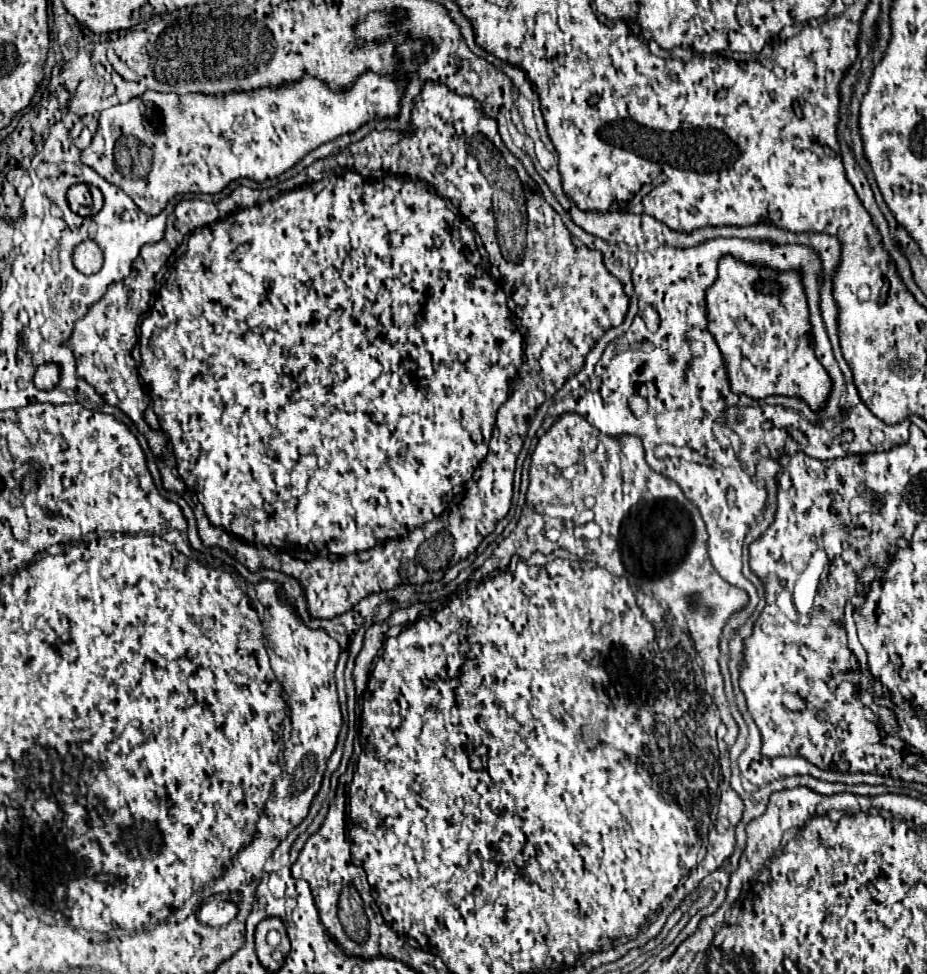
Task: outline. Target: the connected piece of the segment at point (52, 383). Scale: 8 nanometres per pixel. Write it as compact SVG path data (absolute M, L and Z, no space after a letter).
M45 362L35 368L33 384L39 390L53 390L59 384L59 366L55 362Z

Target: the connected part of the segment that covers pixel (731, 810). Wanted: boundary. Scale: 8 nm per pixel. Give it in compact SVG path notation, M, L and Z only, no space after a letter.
M727 788L727 790L721 794L721 810L719 810L721 816L729 818L731 826L735 828L737 822L741 820L741 810L743 810L741 798L739 798L731 788Z

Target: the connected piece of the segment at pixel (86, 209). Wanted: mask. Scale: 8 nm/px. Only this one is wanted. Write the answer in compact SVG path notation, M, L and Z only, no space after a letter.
M75 184L67 192L69 206L79 216L93 216L103 208L103 194L91 184Z

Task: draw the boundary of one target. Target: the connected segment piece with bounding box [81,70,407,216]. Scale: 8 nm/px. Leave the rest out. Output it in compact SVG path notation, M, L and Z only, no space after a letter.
M365 70L357 76L351 88L341 88L337 92L311 74L303 74L301 80L289 86L255 88L249 92L165 94L147 90L125 104L111 106L101 112L97 134L89 148L81 152L81 162L91 166L107 182L121 188L145 214L157 216L177 194L217 194L229 182L239 178L257 182L277 178L317 146L343 134L351 134L367 122L397 118L405 86L407 82L399 76L381 76L373 70Z

